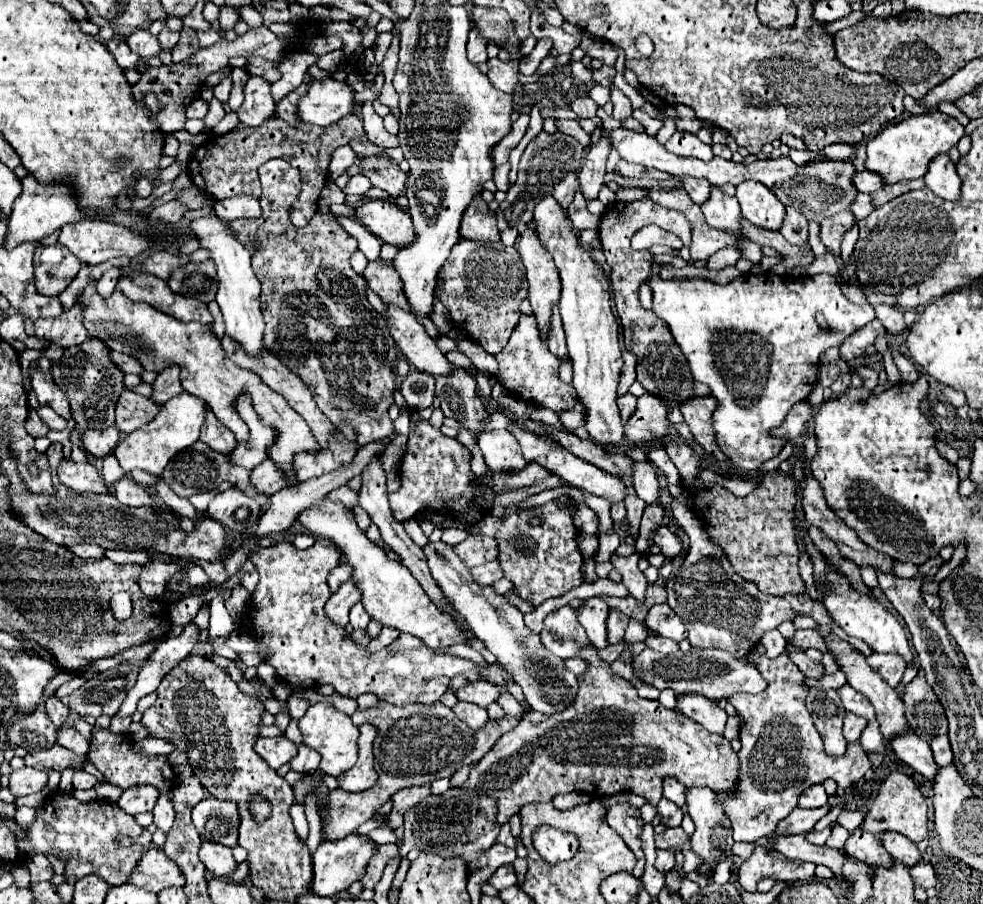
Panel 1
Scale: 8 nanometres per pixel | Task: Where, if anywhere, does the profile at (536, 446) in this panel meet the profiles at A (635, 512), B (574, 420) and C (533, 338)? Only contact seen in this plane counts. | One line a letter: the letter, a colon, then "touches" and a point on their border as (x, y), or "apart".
A: touches (627, 489)
B: apart
C: apart

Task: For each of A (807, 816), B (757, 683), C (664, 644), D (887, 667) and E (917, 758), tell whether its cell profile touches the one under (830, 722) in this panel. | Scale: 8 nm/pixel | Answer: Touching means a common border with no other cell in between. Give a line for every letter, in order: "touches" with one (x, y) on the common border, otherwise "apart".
A: apart
B: apart
C: apart
D: apart
E: apart

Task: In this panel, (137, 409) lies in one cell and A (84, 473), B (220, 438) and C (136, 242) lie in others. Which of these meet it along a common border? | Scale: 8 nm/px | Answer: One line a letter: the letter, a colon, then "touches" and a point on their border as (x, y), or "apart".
A: apart
B: apart
C: apart

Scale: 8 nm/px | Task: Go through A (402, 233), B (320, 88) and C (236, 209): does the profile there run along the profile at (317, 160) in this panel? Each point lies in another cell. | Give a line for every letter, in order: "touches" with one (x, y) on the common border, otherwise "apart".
A: apart
B: touches (317, 124)
C: touches (238, 194)

